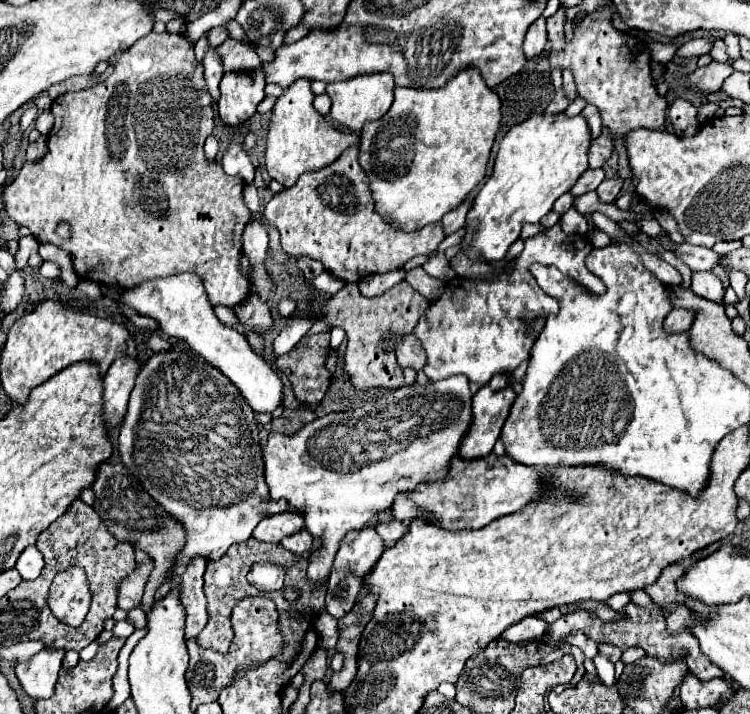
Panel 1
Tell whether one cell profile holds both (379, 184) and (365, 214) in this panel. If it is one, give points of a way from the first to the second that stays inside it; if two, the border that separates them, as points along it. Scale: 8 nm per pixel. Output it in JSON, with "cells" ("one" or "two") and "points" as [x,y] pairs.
{"cells":"two","points":[[358,146],[360,151],[358,160],[369,178],[369,189],[371,190],[375,211],[382,215],[383,219],[396,230],[407,233],[418,230]]}

